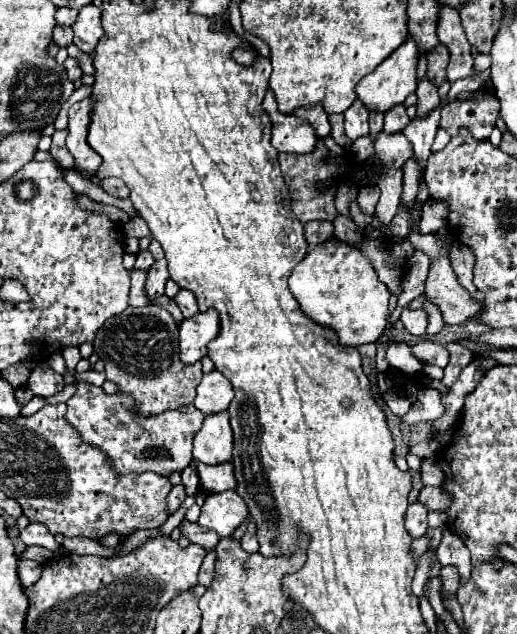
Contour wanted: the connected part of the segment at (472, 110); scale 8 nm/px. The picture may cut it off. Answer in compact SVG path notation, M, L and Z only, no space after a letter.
M478 91L470 101L446 105L440 127L444 127L450 135L456 135L460 127L468 127L476 139L488 139L496 125L498 111L500 103L496 101L496 95Z

